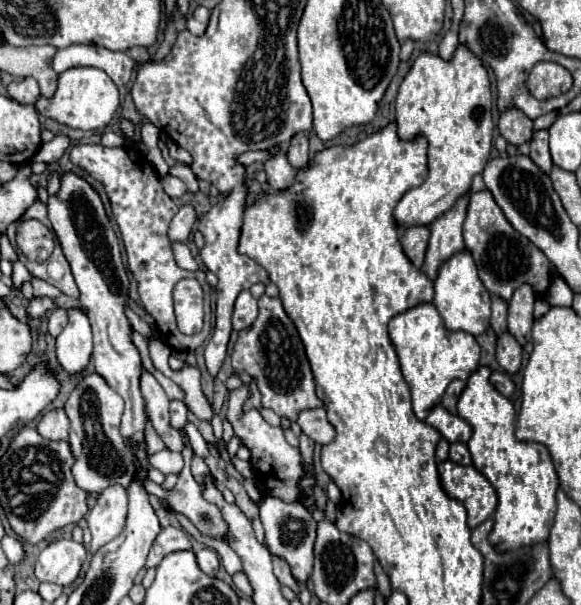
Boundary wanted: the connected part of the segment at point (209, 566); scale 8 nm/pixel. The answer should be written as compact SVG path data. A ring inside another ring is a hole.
M205 547L205 549L197 551L195 555L197 555L197 563L199 563L201 571L203 571L205 575L209 575L209 577L215 577L215 575L217 575L217 571L219 571L219 567L221 567L217 551L213 551L213 549Z

